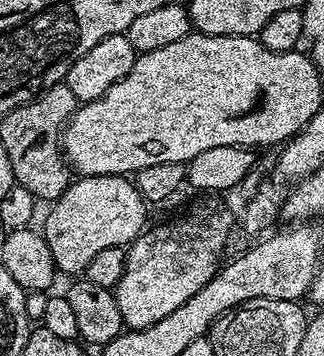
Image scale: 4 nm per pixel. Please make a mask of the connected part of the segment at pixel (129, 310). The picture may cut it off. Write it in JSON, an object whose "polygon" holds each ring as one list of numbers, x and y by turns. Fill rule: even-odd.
{"polygon":[[197,205,190,213,185,213,182,217,177,217,174,221,165,221,162,225,146,228,136,241,128,246,125,254,125,270,123,271,123,279,119,279,116,287,117,302,119,303,119,313,121,320,129,329,146,329,151,327,153,323,159,323,159,319,167,319,167,315,171,315,171,311,175,311,175,307,183,307,183,303,187,303,187,299,191,299,191,295,195,295,195,291,199,291,203,287,207,287,209,280,215,276,218,269,221,268,226,260,225,248,229,245,229,236,233,233,233,213,229,209,224,209,221,205]]}

